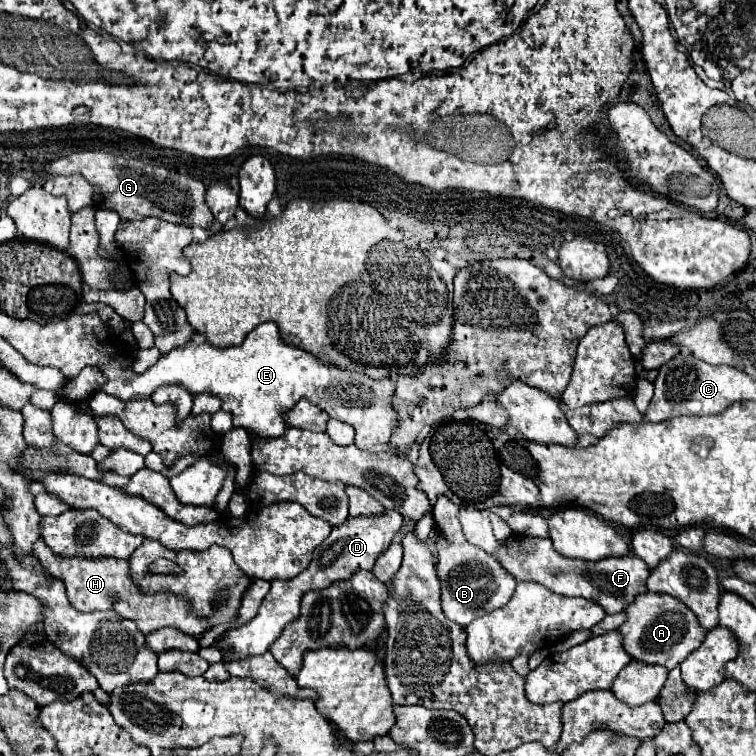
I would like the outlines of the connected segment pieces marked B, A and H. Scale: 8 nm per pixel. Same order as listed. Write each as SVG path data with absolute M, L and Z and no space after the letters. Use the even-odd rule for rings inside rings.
M438 497L432 515L436 523L434 525L436 537L438 537L436 567L438 567L438 577L442 581L442 611L450 621L466 627L472 619L504 607L516 589L516 581L510 577L510 573L504 571L504 567L494 557L490 557L486 551L464 539L458 521L458 505L454 505L446 497Z
M650 591L634 599L634 603L626 611L626 621L618 627L618 631L622 633L622 647L634 661L662 665L666 669L680 665L684 657L696 651L706 637L706 631L700 627L696 615L688 607L684 607L682 601L672 599L666 593Z
M42 539L34 545L34 555L46 567L46 571L66 585L66 595L74 609L78 611L116 611L118 615L132 619L138 629L148 635L150 631L158 631L162 627L174 627L184 631L190 637L202 637L206 631L206 623L202 623L188 607L188 601L180 595L172 593L158 593L158 595L144 595L136 589L136 585L128 577L128 561L106 557L106 559L78 559L78 557L60 557L54 555Z

